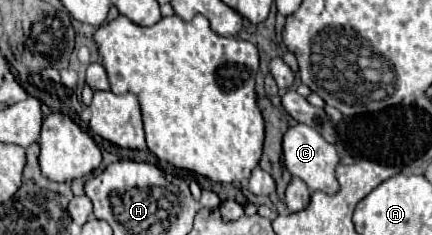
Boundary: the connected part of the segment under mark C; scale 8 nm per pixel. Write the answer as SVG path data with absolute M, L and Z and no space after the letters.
M303 123L289 127L289 131L283 135L283 157L289 173L303 179L309 191L323 191L327 195L335 195L339 191L339 183L335 179L335 167L339 165L337 149L327 143L313 127L307 127Z

